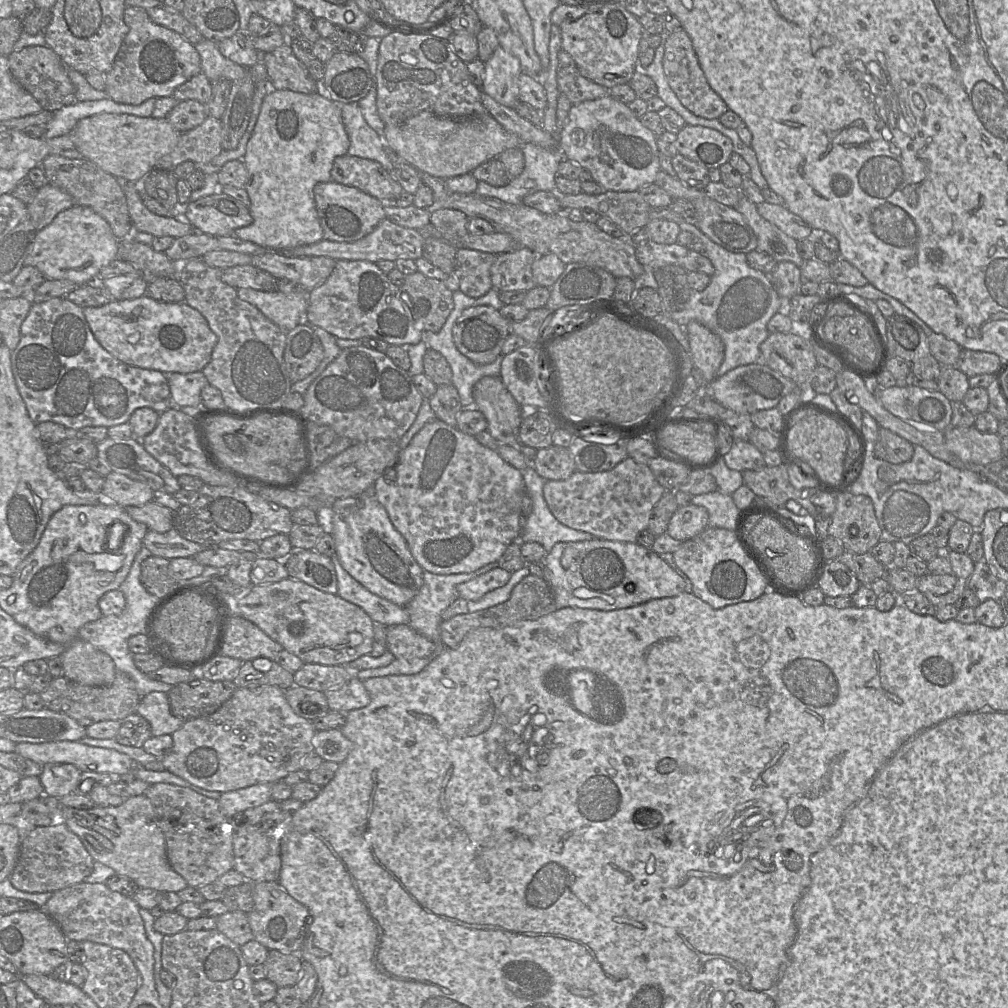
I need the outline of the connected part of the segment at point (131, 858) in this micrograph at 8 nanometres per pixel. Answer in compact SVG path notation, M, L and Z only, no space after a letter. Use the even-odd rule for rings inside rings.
M146 795L131 796L116 807L96 806L84 810L63 806L62 822L80 838L95 861L111 867L118 875L133 879L139 888L179 892L189 886L168 861L165 837Z

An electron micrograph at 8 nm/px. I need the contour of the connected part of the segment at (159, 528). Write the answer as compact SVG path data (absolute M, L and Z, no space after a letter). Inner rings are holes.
M153 500L142 506L125 507L127 514L135 521L144 524L148 530L165 533L174 526L174 512L167 507L157 504Z

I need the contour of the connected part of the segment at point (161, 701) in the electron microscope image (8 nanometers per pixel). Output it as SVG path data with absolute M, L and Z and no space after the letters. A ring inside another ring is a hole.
M153 691L144 696L136 713L145 718L152 736L172 735L185 721L172 715L167 693Z

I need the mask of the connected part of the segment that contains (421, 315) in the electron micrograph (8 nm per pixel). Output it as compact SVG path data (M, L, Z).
M416 271L406 275L401 289L413 319L422 331L439 332L454 307L453 292L444 281Z

